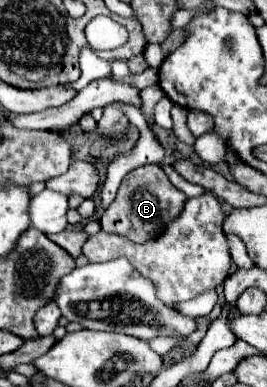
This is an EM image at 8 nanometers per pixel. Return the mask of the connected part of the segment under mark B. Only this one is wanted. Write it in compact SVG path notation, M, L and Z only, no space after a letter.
M143 165L127 173L123 179L115 201L103 211L101 231L115 233L137 243L155 239L183 211L183 201L187 201L187 197L167 179L159 165Z

